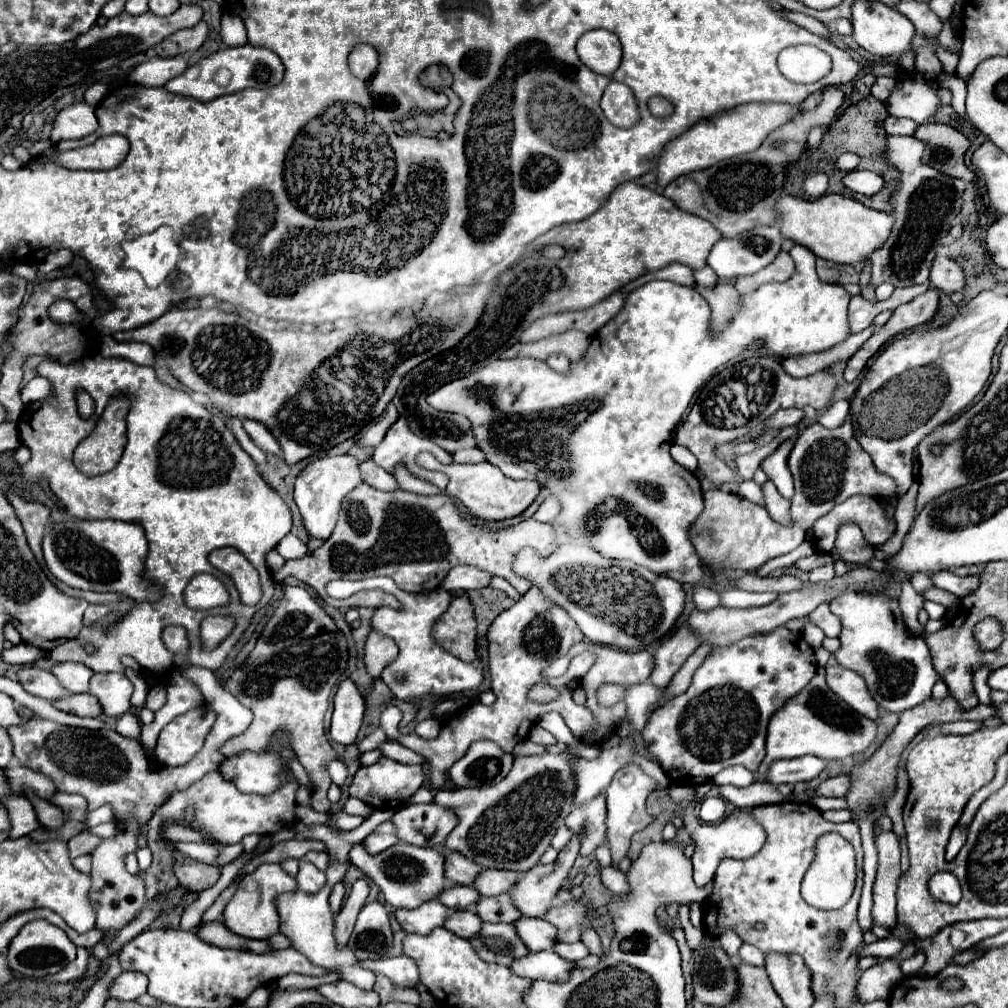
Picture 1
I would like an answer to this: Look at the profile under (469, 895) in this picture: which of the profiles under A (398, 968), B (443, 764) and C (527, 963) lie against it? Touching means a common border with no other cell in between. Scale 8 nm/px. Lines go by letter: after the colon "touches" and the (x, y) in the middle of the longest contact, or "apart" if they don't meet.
A: apart
B: apart
C: apart

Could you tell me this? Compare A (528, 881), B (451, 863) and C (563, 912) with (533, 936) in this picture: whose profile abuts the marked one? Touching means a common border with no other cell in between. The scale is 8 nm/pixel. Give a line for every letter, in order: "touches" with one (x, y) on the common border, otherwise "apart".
A: touches (531, 916)
B: apart
C: touches (551, 924)

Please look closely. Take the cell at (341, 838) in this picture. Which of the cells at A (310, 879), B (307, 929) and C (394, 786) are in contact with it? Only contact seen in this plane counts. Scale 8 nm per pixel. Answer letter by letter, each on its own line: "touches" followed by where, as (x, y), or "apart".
A: apart
B: touches (338, 861)
C: touches (383, 809)

